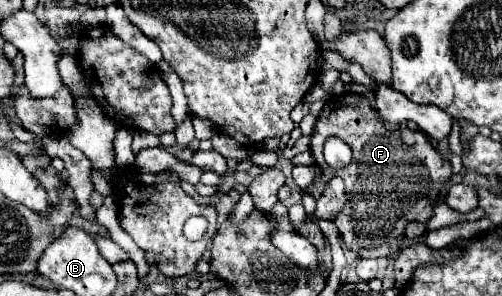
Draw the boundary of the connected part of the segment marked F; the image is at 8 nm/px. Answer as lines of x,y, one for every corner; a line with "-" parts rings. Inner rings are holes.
335,95
325,103
323,113
317,119
315,131
311,135
311,153
315,157
317,167
321,169
323,181
329,181
331,177
341,177
345,181
345,193
349,197
349,201
345,203
345,207
341,209
341,213
337,213
335,217
335,225
339,229
339,235
343,239
343,243
347,245
349,251
355,251
359,257
391,257
395,255
405,239
405,225
409,221
423,221
427,223
433,215
433,205
439,199
439,193
443,189
445,183
449,183
451,179
451,163
447,159
443,159
431,145
431,141
419,133
419,131
411,131
411,129
397,129
397,131
387,131
383,127
383,123
377,119
375,111
371,109
369,101
361,95
-
329,137
339,137
343,139
351,151
353,151
353,161
345,167
345,169
331,169
325,159
323,159
323,145

